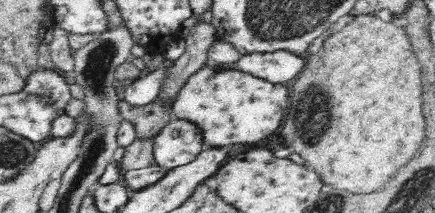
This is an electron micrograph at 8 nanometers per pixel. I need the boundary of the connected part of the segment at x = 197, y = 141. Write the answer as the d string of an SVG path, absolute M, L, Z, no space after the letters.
M171 116L155 137L154 163L170 170L193 161L206 146L204 131L198 123Z

